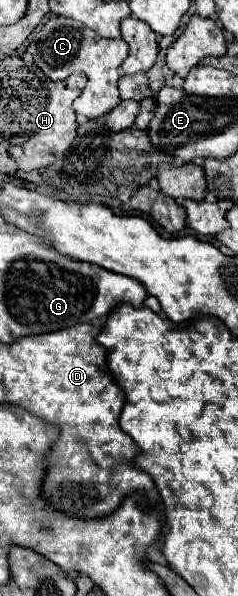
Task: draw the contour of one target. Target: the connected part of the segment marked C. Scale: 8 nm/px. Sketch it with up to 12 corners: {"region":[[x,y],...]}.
{"region":[[49,17],[29,45],[49,79],[87,75],[75,113],[97,119],[121,99],[123,39]]}

